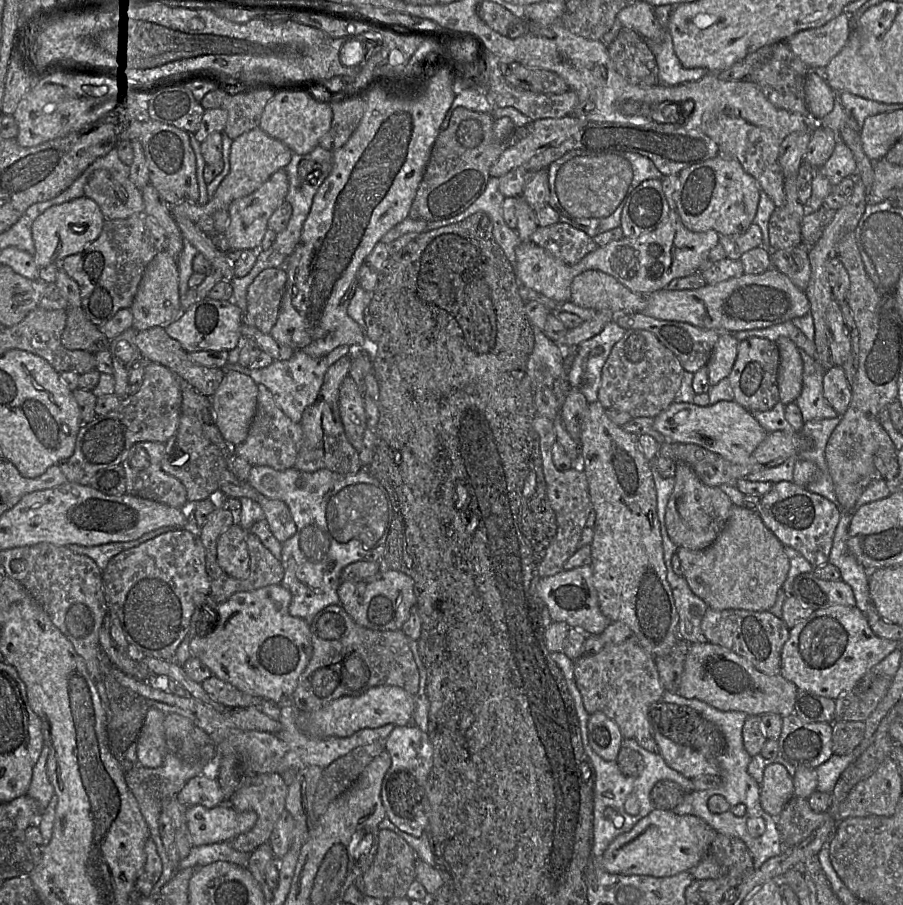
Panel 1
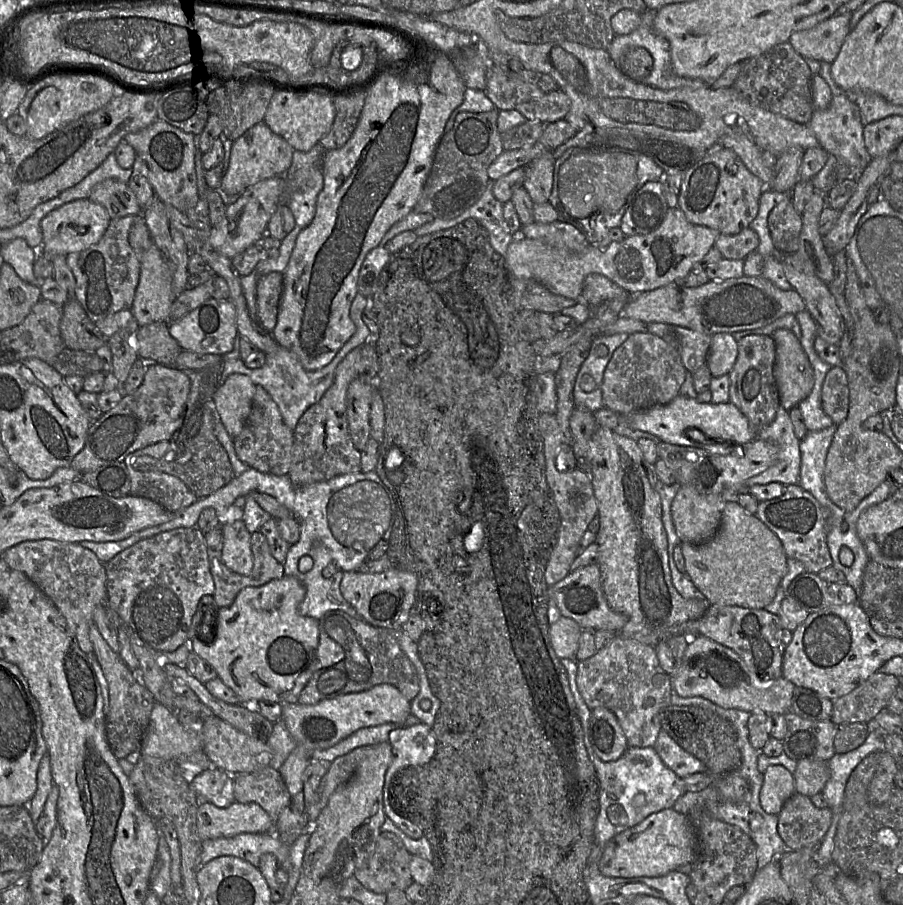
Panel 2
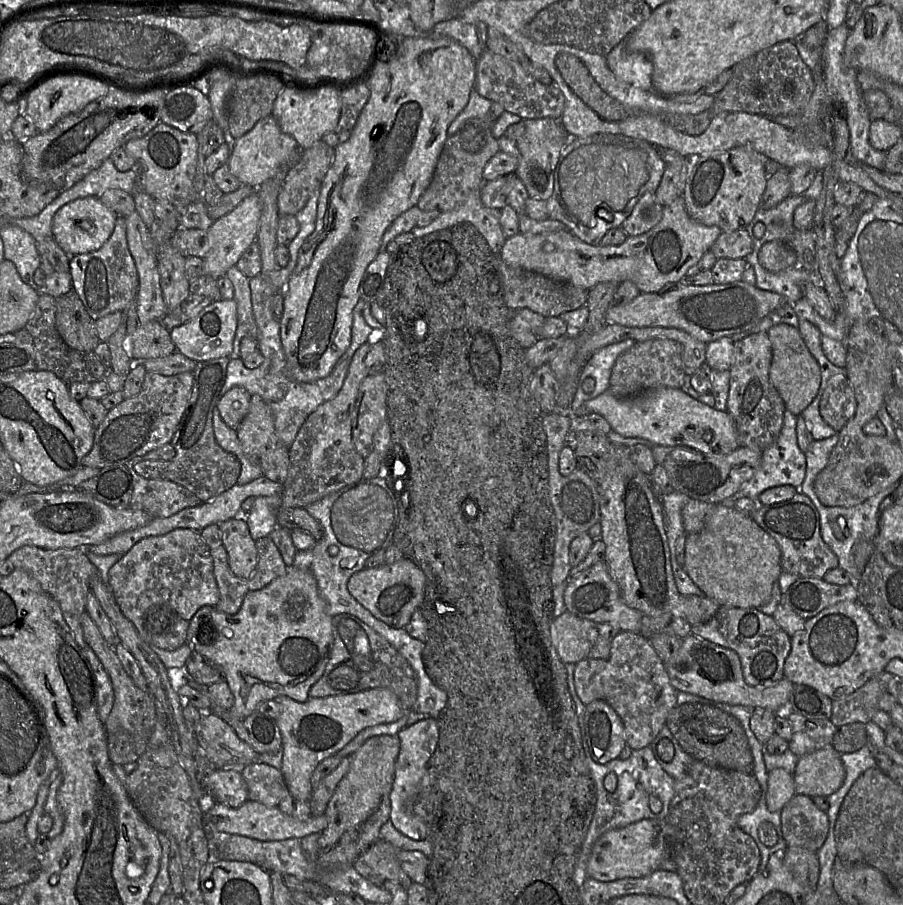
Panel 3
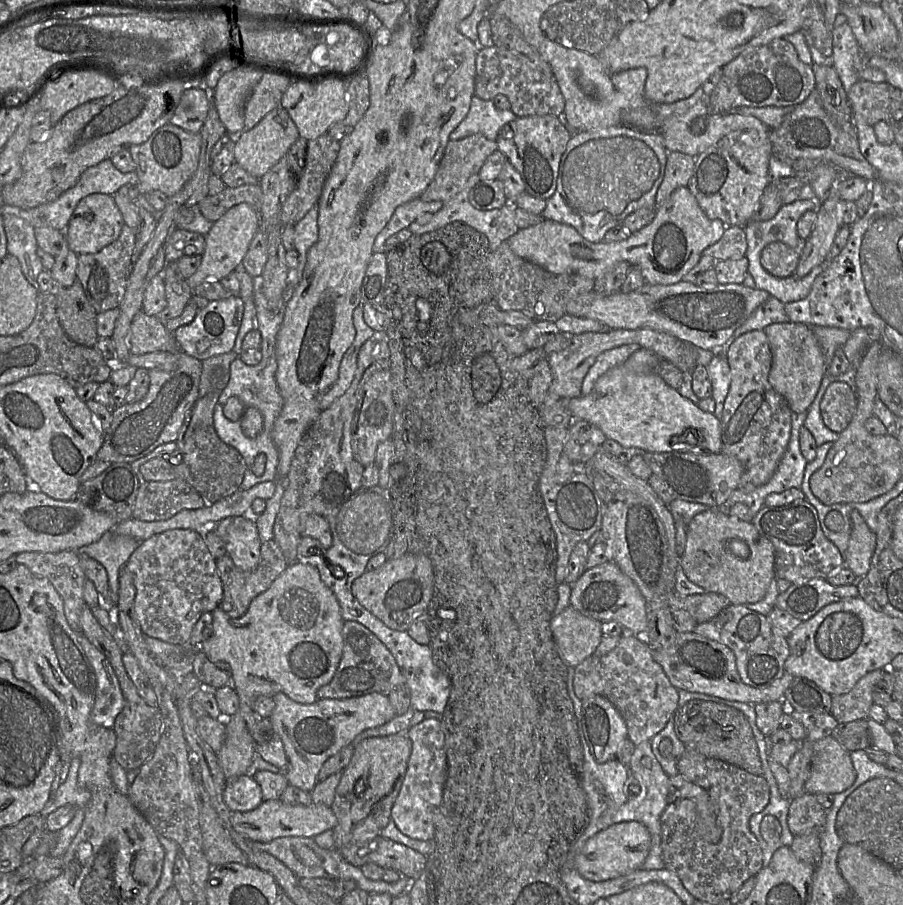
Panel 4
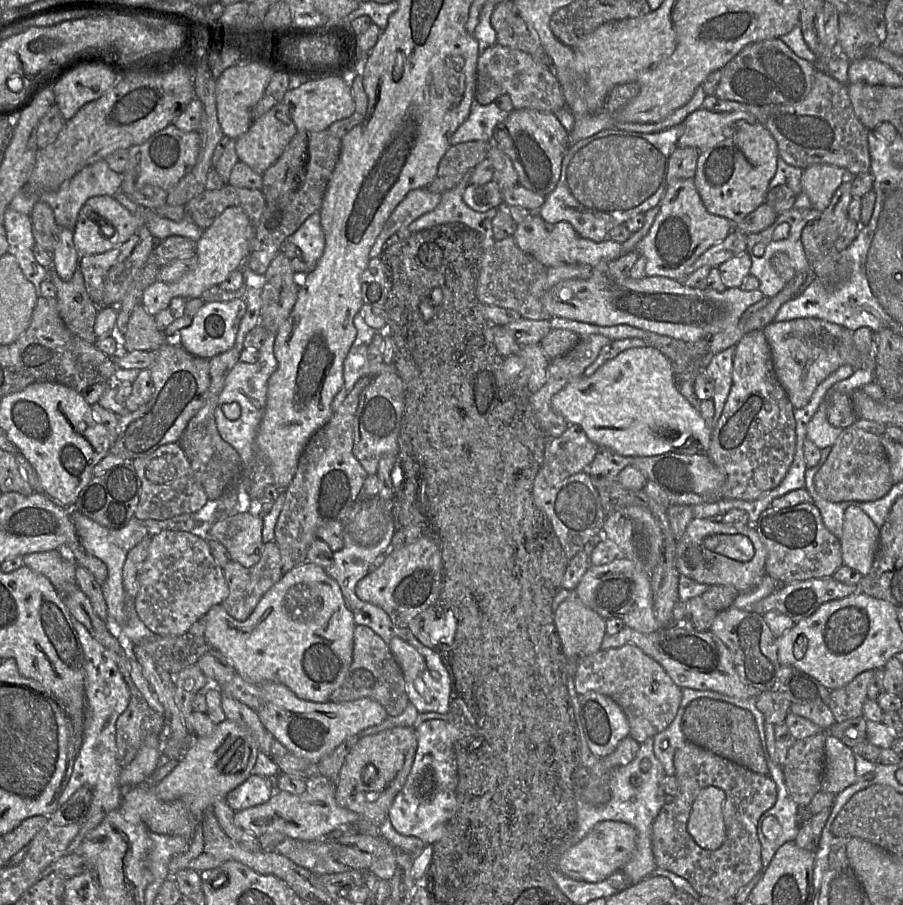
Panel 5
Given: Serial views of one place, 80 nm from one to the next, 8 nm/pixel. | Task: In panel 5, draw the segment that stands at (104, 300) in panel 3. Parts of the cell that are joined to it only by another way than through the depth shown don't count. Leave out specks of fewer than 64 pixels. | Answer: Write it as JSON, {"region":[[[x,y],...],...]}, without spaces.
{"region":[[[136,233],[119,247],[99,254],[81,255],[79,267],[84,277],[85,288],[99,308],[105,307],[104,282],[107,272],[111,267],[127,259],[138,241],[139,235]]]}

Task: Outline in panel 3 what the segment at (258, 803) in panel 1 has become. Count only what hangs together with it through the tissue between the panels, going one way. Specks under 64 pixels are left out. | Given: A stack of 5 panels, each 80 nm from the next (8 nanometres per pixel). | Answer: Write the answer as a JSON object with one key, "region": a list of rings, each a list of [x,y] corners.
{"region":[[[254,762],[241,768],[240,773],[246,782],[248,799],[267,807],[277,807],[289,795],[282,773],[262,762]]]}

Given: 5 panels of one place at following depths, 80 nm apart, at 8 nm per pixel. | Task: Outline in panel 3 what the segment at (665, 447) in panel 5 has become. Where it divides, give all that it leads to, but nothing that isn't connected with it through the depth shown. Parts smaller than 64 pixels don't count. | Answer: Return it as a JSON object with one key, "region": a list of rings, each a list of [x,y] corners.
{"region":[[[660,387],[628,398],[617,398],[606,390],[594,399],[586,401],[584,409],[588,413],[603,416],[612,431],[618,434],[627,438],[643,438],[658,446],[686,447],[709,455],[729,454],[740,446],[734,420],[727,411],[707,406],[681,389]]]}

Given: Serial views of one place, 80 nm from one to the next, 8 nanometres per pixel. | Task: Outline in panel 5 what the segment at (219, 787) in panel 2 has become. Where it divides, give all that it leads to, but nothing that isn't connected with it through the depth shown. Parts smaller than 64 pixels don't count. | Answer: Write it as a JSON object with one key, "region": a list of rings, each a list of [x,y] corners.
{"region":[[[252,774],[242,784],[226,795],[228,806],[234,811],[266,803],[274,793],[272,782],[263,776]]]}

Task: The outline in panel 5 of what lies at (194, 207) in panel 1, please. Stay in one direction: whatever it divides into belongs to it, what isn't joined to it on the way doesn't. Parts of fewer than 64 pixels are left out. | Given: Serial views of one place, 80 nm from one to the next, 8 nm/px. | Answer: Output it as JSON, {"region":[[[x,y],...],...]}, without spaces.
{"region":[[[283,102],[278,103],[237,138],[239,161],[263,174],[277,161],[297,132],[289,108]]]}

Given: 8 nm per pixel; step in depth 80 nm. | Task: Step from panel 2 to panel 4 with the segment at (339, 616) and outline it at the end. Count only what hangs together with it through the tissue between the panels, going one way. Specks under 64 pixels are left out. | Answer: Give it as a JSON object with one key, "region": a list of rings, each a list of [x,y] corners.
{"region":[[[344,621],[341,634],[343,651],[339,665],[331,681],[318,689],[318,699],[345,699],[377,692],[389,699],[397,715],[404,714],[411,707],[410,691],[392,653],[374,633],[356,621]]]}

